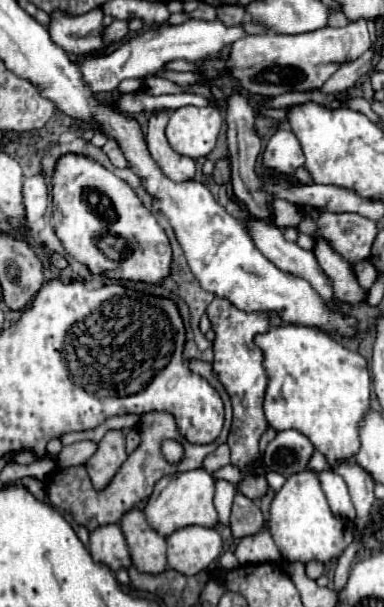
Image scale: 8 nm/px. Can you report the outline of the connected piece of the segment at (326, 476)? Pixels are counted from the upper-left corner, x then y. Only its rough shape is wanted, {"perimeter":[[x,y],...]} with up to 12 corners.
{"perimeter":[[335,471],[317,473],[335,517],[355,519],[343,477]]}

